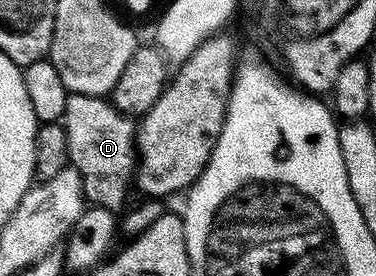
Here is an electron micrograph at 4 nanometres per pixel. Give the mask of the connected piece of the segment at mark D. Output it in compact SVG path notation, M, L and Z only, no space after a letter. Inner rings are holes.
M71 93L62 125L68 138L68 162L81 174L87 201L95 207L119 211L124 206L128 180L131 181L136 168L135 121L103 97Z

